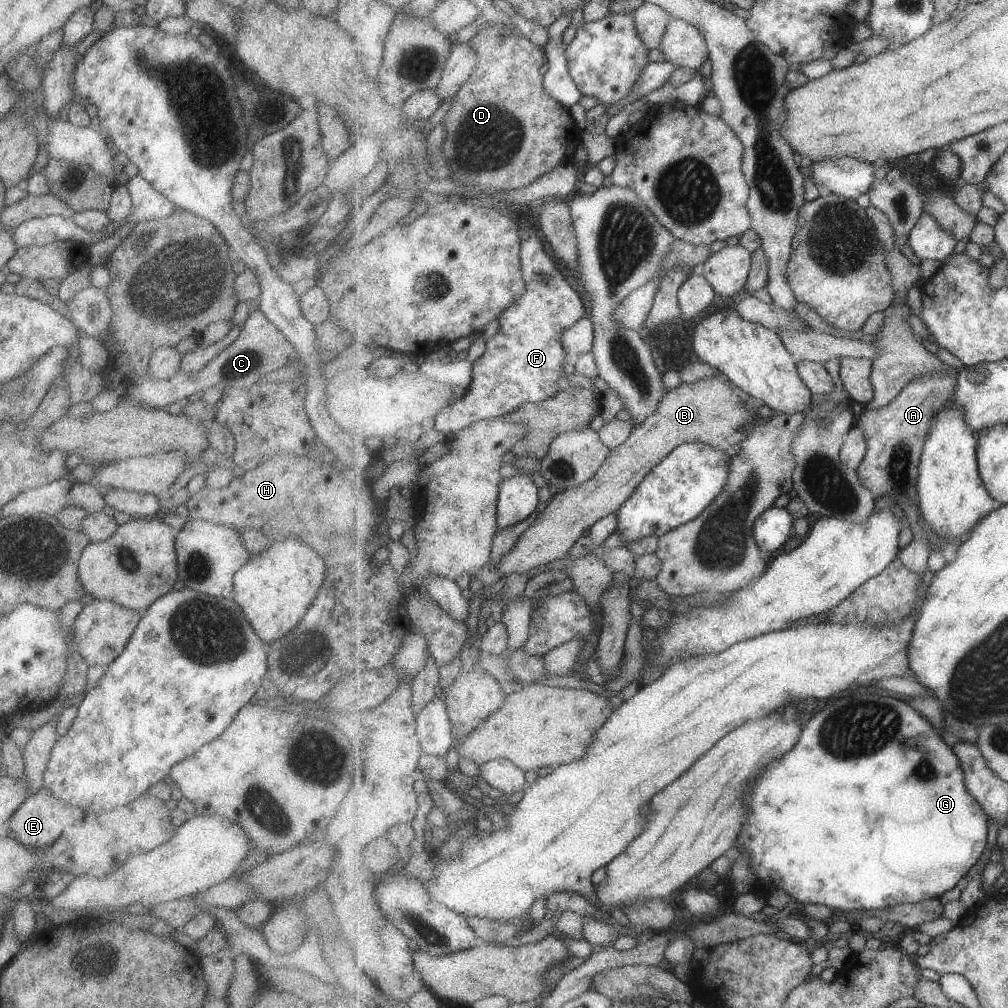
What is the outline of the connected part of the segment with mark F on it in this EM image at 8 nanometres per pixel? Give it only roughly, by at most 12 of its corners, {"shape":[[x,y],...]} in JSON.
{"shape":[[532,219],[525,289],[473,383],[435,418],[446,440],[565,386],[565,332],[587,316]]}

